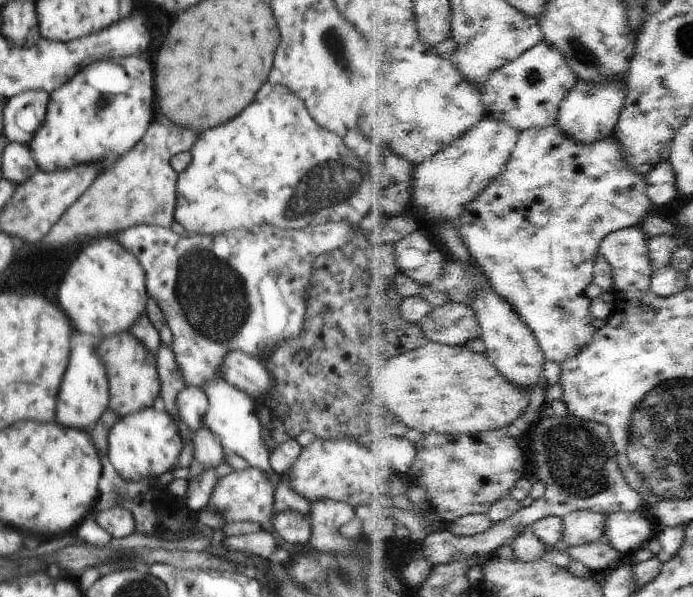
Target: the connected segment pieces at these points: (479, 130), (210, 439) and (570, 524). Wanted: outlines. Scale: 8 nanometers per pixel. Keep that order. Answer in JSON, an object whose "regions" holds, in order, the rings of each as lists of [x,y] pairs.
{"regions":[[[[486,117],[479,122],[469,133],[466,133],[458,142],[454,142],[450,148],[446,148],[441,153],[436,154],[431,159],[425,160],[417,165],[414,184],[414,204],[413,209],[424,212],[424,218],[432,224],[438,222],[457,222],[460,223],[466,216],[466,210],[470,208],[501,177],[506,174],[510,166],[510,158],[514,156],[521,134],[510,126],[507,122],[498,122],[498,119]]],[[[202,425],[194,433],[194,456],[189,465],[190,472],[188,482],[196,476],[200,476],[204,470],[216,468],[220,462],[224,462],[224,450],[221,440],[206,425]]],[[[577,510],[565,516],[565,525],[563,541],[568,549],[586,546],[604,540],[609,528],[609,514],[595,510]]]]}

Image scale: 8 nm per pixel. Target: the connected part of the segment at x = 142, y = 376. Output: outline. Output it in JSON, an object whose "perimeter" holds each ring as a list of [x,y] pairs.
{"perimeter":[[[122,332],[116,336],[104,338],[104,342],[98,348],[98,356],[102,359],[106,378],[108,378],[108,406],[119,419],[154,406],[161,391],[157,356],[148,352],[132,333]]]}

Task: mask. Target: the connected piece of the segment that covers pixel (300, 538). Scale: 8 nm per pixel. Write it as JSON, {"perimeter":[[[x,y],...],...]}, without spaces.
{"perimeter":[[[284,510],[276,514],[272,530],[282,541],[292,544],[307,544],[311,537],[311,526],[298,510]]]}

